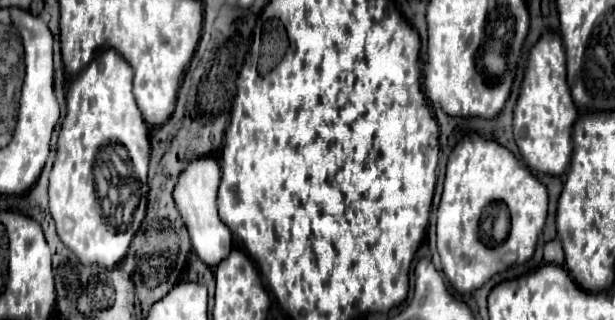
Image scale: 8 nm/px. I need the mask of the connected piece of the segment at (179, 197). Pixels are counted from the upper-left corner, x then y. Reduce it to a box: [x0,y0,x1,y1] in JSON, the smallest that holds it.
[174,156,232,268]

